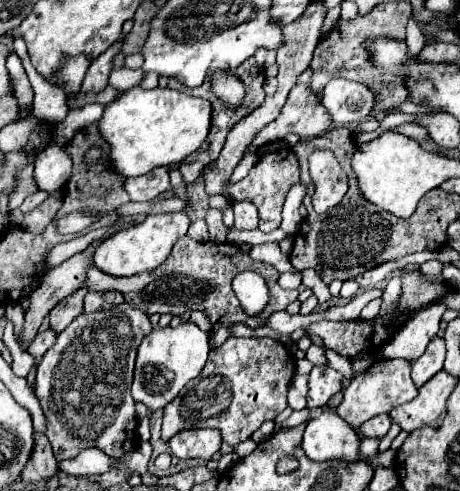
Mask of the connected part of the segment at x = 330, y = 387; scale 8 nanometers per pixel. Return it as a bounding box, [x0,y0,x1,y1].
[307,367,341,407]

